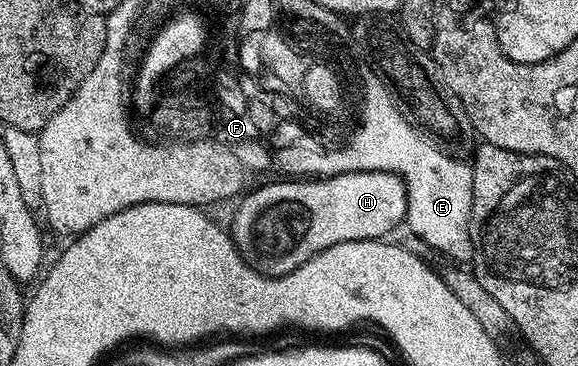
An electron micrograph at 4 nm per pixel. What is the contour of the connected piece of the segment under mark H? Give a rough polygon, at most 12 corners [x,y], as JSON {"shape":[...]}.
{"shape":[[398,173],[280,179],[235,245],[280,277],[337,243],[404,224]]}

